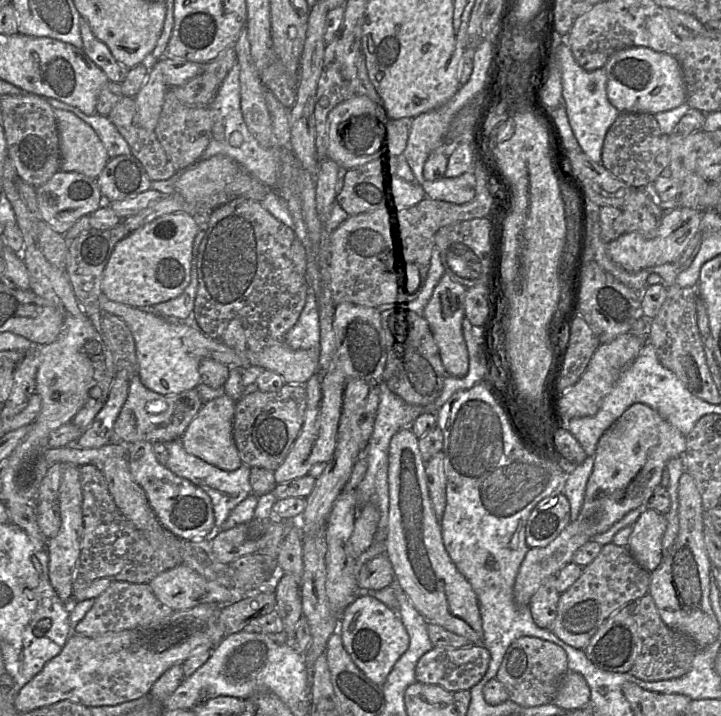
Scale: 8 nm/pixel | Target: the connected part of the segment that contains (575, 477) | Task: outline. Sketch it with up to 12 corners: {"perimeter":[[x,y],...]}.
{"perimeter":[[594,456],[573,467],[562,493],[570,503],[571,521],[583,505]]}

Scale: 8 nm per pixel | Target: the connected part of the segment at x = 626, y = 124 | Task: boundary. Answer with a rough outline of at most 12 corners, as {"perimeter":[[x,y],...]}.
{"perimeter":[[620,112],[601,164],[644,188],[669,164],[654,114]]}

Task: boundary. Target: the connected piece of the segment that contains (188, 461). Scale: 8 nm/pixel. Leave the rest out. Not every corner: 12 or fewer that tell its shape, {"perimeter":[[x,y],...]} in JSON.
{"perimeter":[[166,442],[167,468],[210,497],[216,529],[251,494],[250,468],[225,471]]}

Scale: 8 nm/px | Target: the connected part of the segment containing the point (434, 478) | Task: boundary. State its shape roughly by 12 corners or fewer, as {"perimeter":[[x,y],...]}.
{"perimeter":[[443,451],[425,463],[426,483],[440,522],[446,508]]}

